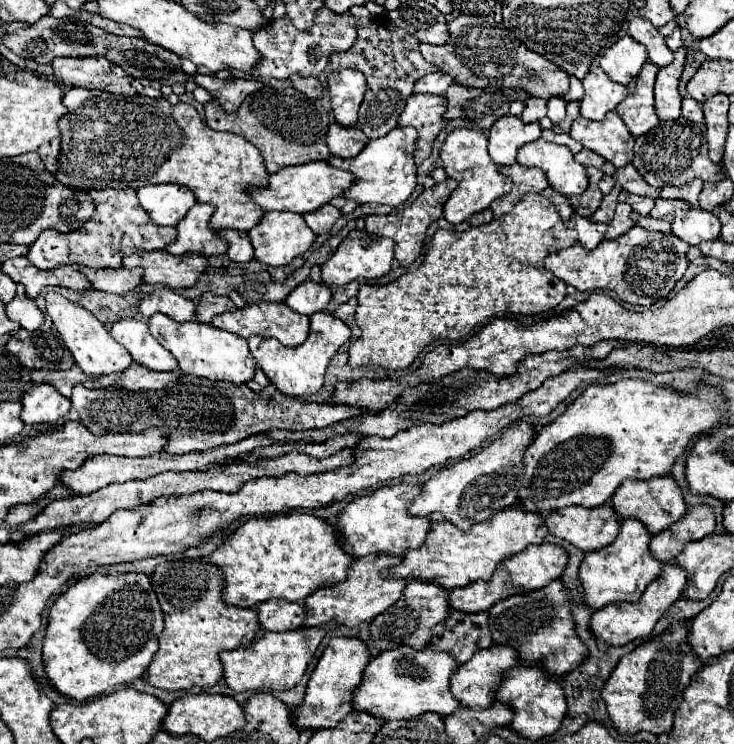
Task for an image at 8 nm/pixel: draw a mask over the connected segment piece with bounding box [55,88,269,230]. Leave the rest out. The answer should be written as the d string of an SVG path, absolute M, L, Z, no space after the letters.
M69 88L63 96L67 114L61 118L61 158L57 180L75 190L93 190L93 188L141 188L147 184L183 184L191 188L197 196L197 202L215 206L211 218L211 228L235 228L251 230L261 218L263 210L249 198L249 190L269 184L269 172L263 166L261 152L247 142L245 138L229 132L215 132L199 118L193 104L169 104L165 98L147 98L133 96L129 100L117 98L109 92L87 90L87 88Z

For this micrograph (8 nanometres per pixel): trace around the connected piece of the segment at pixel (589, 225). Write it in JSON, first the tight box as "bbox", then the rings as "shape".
{"bbox":[567,214,607,250],"shape":[[[573,214],[571,220],[567,222],[569,228],[575,228],[577,230],[577,240],[583,248],[587,250],[593,250],[605,236],[605,230],[607,230],[607,224],[597,224],[597,222],[591,222],[589,218],[581,218],[579,214]]]}

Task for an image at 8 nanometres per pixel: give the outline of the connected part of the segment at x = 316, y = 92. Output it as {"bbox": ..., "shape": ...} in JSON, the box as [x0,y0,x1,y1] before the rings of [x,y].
{"bbox":[289,74,323,100],"shape":[[[293,74],[289,80],[291,80],[291,86],[293,86],[295,90],[303,92],[305,96],[309,96],[309,98],[313,100],[320,99],[321,94],[323,94],[323,88],[321,88],[319,78],[313,78],[313,76],[309,76],[309,78],[301,78],[301,76]]]}

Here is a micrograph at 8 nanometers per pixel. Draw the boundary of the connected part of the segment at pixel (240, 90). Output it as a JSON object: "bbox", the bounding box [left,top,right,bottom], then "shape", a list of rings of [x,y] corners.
{"bbox":[193,74,263,112],"shape":[[[195,74],[193,82],[201,88],[205,88],[207,92],[213,94],[213,100],[219,102],[219,106],[223,108],[223,112],[233,112],[237,110],[237,106],[245,100],[245,96],[249,96],[251,92],[259,90],[263,84],[261,82],[253,82],[253,80],[233,80],[233,82],[223,82],[219,78],[211,78],[211,76],[203,76],[203,74]]]}

